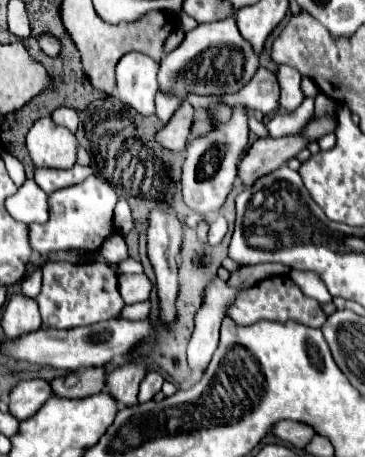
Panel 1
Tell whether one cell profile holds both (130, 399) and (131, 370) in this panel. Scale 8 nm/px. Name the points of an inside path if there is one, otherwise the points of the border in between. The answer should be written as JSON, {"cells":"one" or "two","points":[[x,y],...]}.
{"cells":"one","points":[[129,392]]}

